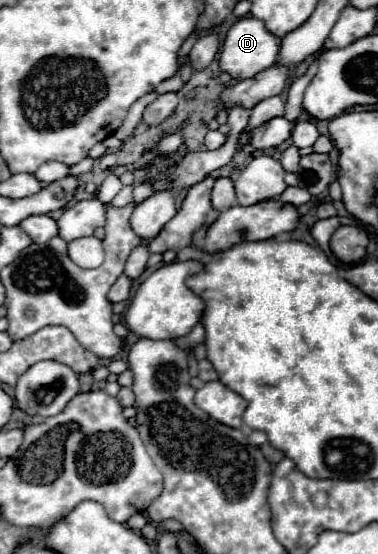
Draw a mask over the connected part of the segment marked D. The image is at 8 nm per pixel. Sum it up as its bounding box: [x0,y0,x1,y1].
[219,16,279,80]

